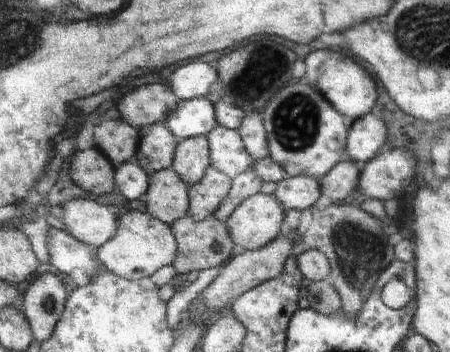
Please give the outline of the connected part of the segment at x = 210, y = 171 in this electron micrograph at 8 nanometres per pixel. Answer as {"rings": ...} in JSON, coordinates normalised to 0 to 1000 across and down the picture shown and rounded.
{"rings":[[[464,469],[447,517],[418,528],[420,614],[433,628],[473,616],[516,528],[516,506]]]}

